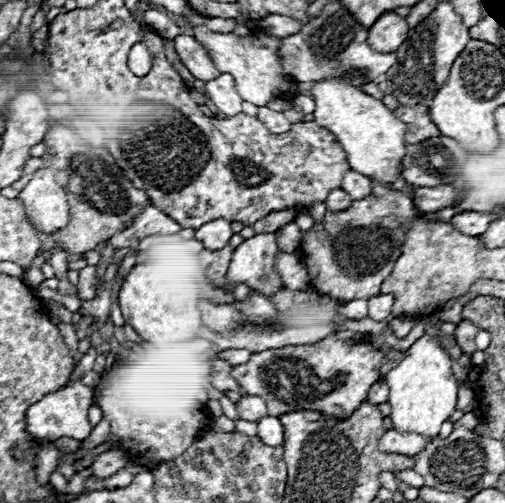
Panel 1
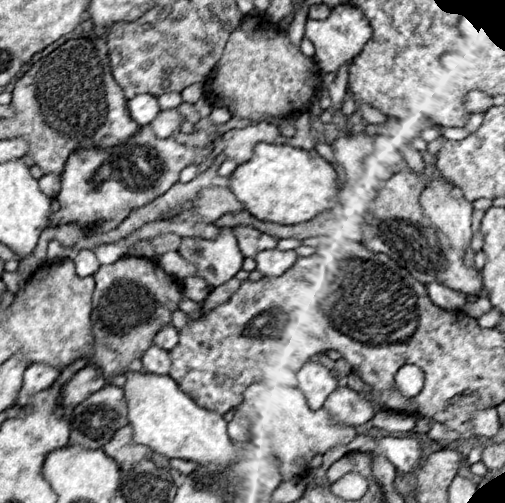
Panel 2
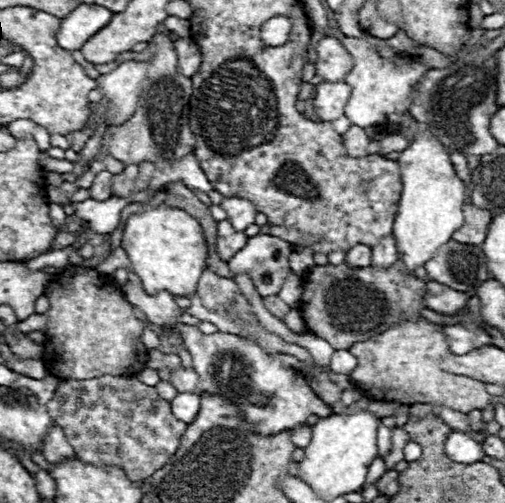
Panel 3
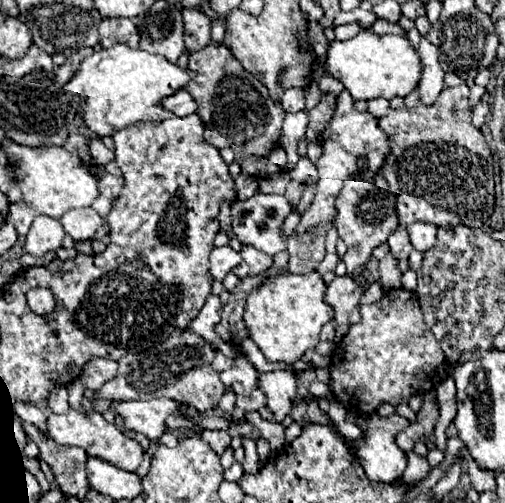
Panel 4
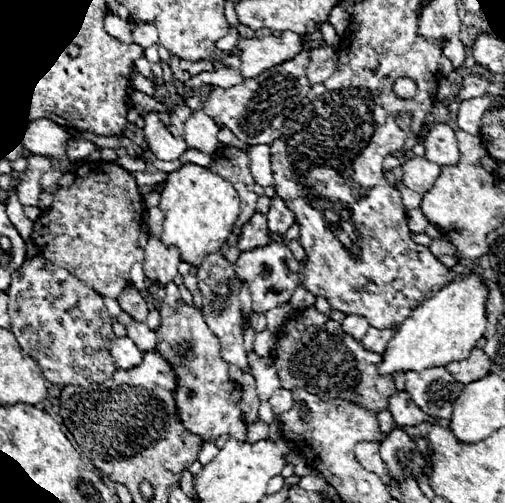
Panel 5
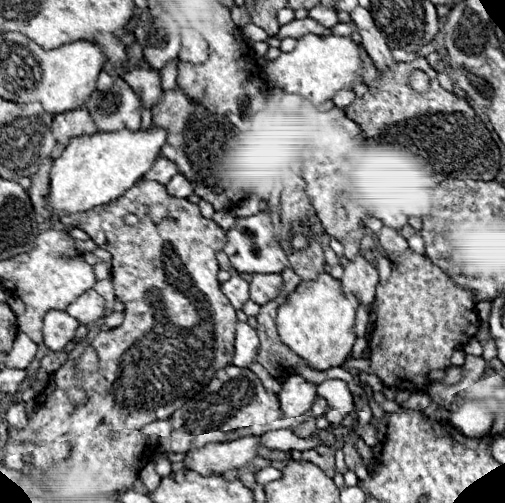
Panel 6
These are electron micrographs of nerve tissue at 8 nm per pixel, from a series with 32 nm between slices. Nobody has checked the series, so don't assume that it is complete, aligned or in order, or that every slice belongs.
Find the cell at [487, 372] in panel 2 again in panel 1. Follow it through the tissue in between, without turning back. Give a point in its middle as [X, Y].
[199, 164]

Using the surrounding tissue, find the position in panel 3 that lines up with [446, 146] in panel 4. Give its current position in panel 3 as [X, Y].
[240, 484]

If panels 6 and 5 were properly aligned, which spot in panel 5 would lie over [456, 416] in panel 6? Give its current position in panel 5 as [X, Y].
[58, 134]

